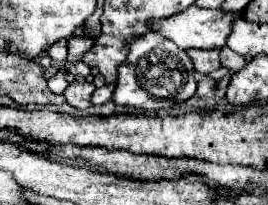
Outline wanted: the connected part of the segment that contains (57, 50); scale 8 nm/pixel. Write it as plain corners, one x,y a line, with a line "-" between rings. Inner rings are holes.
61,39
58,42
52,44
47,53
55,60
64,61
67,56
67,39

